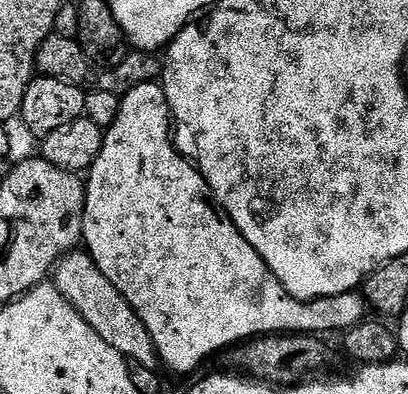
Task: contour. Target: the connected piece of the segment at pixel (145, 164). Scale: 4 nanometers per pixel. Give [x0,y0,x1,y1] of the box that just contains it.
[81,82,367,374]

